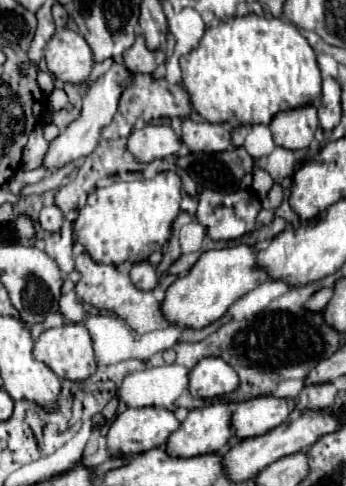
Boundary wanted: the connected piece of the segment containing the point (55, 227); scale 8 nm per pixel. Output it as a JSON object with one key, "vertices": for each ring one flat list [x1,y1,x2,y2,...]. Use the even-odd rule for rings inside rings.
{"vertices":[[44,206,42,208,40,226,46,232,58,232,62,228,62,222,64,222,64,216,62,216,62,210,58,206]]}

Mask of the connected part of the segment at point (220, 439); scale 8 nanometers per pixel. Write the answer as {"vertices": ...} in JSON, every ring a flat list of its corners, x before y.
{"vertices":[[212,402,188,412,188,418,180,424,180,428,170,434,166,442,166,452,172,454,174,458,192,458,196,454,222,454,228,448,230,436,232,436,232,426,230,426,228,404]]}

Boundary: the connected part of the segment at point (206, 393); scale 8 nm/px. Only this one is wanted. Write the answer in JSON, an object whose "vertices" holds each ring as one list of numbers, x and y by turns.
{"vertices":[[204,358,190,372,190,394,194,398,218,398,238,388,238,374,222,358]]}

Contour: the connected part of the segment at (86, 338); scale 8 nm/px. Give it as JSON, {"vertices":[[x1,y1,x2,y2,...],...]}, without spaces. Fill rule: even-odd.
{"vertices":[[66,324,62,328,44,330,34,344,34,358,44,362,56,376,66,380,84,380,96,372,92,340,84,324]]}

